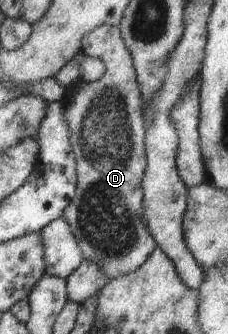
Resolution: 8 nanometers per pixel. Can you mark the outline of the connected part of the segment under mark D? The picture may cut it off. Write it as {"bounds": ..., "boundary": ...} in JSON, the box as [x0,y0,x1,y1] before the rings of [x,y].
{"bounds":[61,25,159,282],"boundary":[[[102,25],[90,35],[82,39],[83,53],[100,59],[105,72],[96,81],[83,81],[74,87],[76,93],[66,95],[61,101],[66,107],[66,121],[70,127],[70,143],[77,161],[77,194],[73,204],[65,210],[64,219],[70,223],[80,247],[83,258],[98,263],[107,281],[110,282],[120,275],[132,273],[149,261],[159,247],[149,231],[144,217],[145,191],[143,178],[148,168],[148,151],[146,151],[146,119],[144,112],[143,93],[138,82],[137,67],[133,54],[125,45],[121,29],[112,25]]]}

